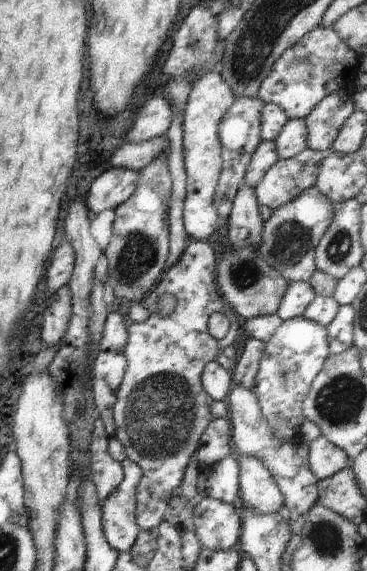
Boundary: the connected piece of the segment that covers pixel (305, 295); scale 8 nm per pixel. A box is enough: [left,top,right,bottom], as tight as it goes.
[276,281,316,321]

